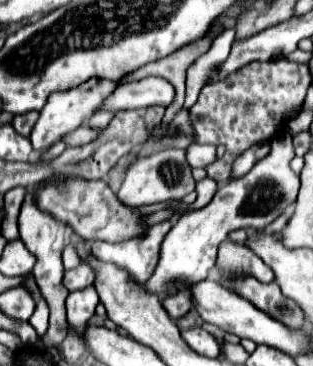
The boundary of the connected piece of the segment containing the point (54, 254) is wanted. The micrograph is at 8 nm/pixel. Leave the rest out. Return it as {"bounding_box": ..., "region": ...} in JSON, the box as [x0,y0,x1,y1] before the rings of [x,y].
{"bounding_box":[19,174,73,348],"region":[[[53,174],[49,180],[37,184],[35,188],[31,188],[27,194],[25,194],[25,200],[23,200],[23,206],[21,206],[21,214],[19,214],[19,236],[23,240],[23,244],[27,246],[27,250],[31,250],[31,254],[37,256],[37,264],[33,268],[33,276],[35,276],[35,282],[41,290],[41,294],[45,296],[47,304],[49,304],[49,310],[51,310],[51,318],[49,318],[49,330],[45,332],[43,336],[43,342],[47,348],[53,348],[57,346],[63,338],[65,338],[65,328],[69,328],[69,322],[65,318],[65,298],[67,298],[67,288],[63,286],[63,262],[61,262],[61,252],[63,248],[71,242],[73,238],[73,228],[61,220],[57,220],[55,216],[51,216],[49,212],[43,212],[39,206],[37,206],[37,192],[45,186],[61,186],[65,184],[69,178],[63,176],[63,174]]]}

